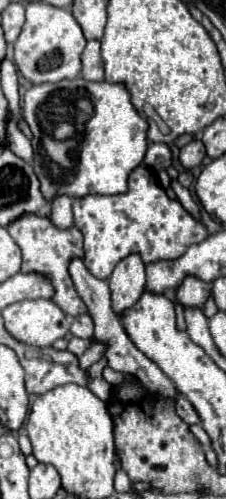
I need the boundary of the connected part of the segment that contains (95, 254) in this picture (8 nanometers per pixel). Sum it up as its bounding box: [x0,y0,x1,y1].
[73,166,207,280]

